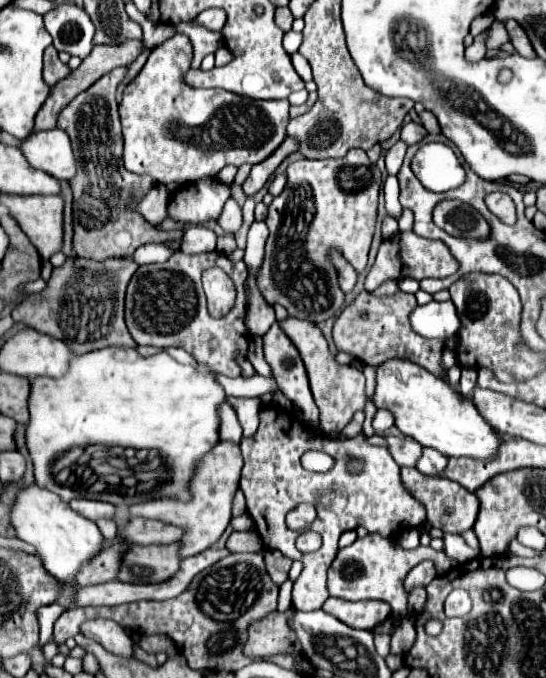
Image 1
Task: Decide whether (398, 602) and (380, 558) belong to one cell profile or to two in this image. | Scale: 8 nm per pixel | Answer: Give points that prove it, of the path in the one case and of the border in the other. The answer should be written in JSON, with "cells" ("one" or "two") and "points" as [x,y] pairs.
{"cells":"one","points":[[388,579]]}

